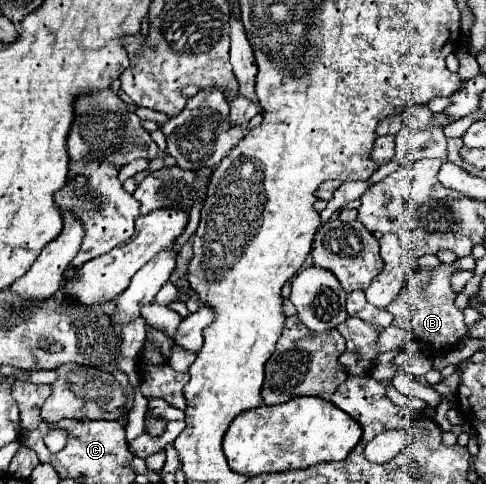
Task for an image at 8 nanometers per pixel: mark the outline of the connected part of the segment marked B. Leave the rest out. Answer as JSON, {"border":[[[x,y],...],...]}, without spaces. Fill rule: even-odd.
{"border":[[[442,263],[438,267],[416,267],[404,281],[402,291],[396,299],[386,307],[388,313],[394,315],[392,325],[408,329],[412,339],[432,353],[452,351],[460,345],[460,341],[468,339],[468,325],[462,319],[462,311],[456,307],[456,291],[452,289],[450,277],[456,273],[456,267],[450,263]]]}

